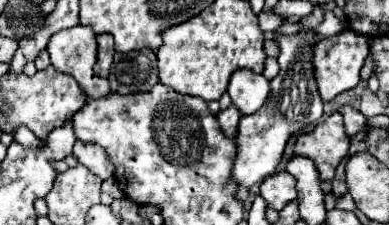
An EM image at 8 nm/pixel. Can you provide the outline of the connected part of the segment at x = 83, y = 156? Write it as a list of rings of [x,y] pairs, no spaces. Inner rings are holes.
[[[77,140],[73,146],[73,154],[81,164],[85,164],[101,180],[107,180],[113,176],[113,162],[109,162],[109,156],[105,156],[105,150],[101,150],[101,146],[93,142]]]

